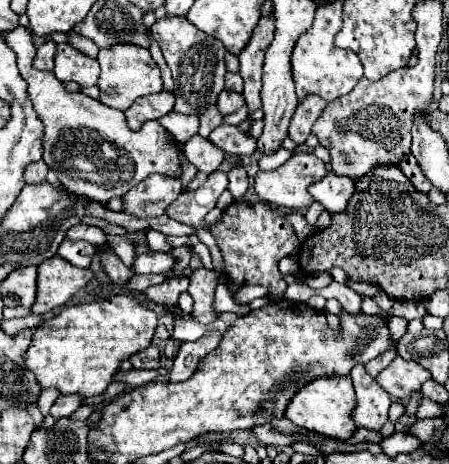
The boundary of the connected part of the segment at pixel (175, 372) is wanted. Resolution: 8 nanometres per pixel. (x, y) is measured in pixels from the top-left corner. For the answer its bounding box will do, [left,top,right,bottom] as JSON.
[170,331,222,382]

